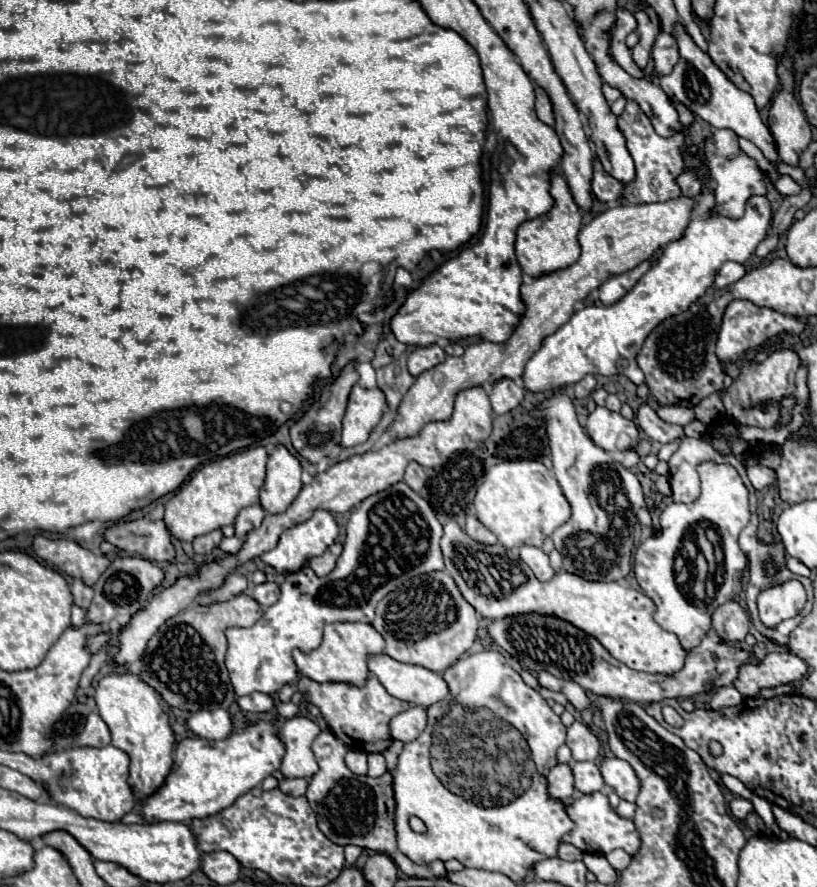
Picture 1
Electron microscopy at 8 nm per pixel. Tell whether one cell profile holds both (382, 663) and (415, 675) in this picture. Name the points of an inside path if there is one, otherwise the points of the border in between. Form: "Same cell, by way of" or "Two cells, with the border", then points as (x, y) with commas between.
Same cell, by way of (399, 667)

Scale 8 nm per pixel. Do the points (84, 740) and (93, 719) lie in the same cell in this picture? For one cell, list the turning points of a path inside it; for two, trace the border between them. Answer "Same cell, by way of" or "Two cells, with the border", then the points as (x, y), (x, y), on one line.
Same cell, by way of (89, 730)

